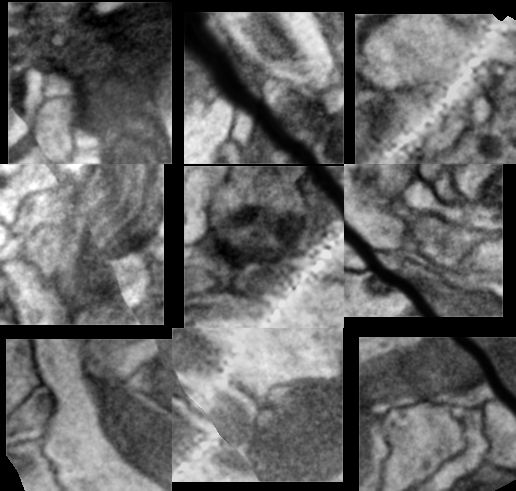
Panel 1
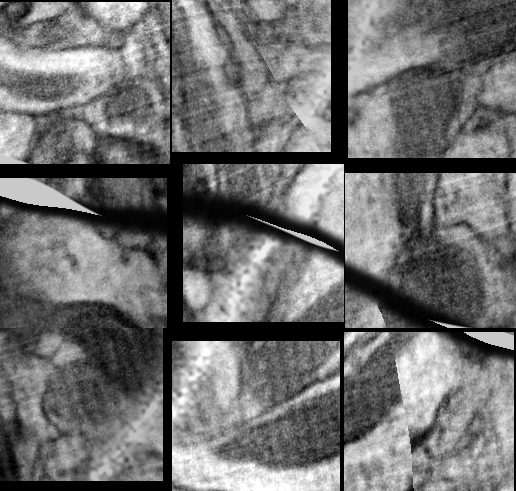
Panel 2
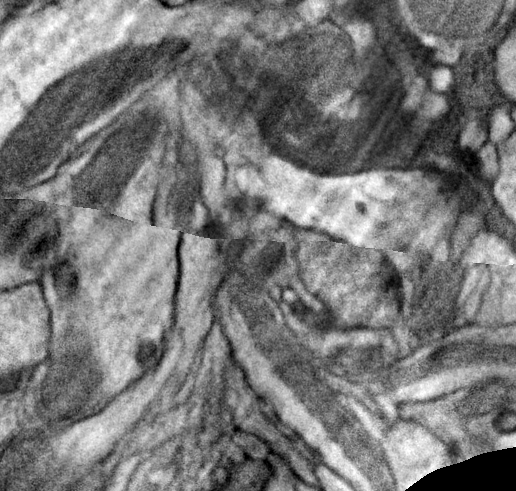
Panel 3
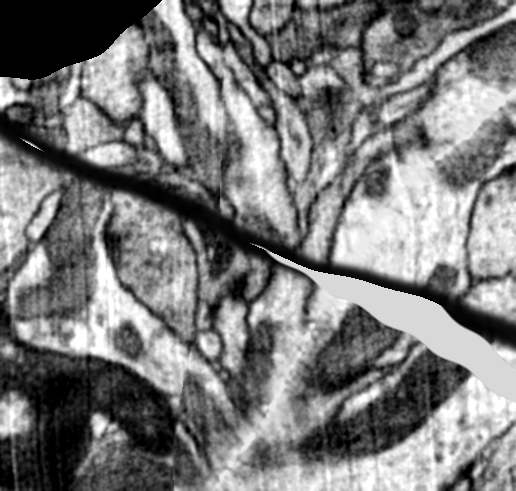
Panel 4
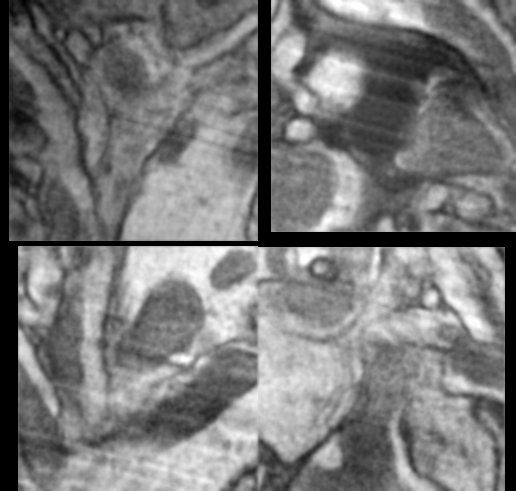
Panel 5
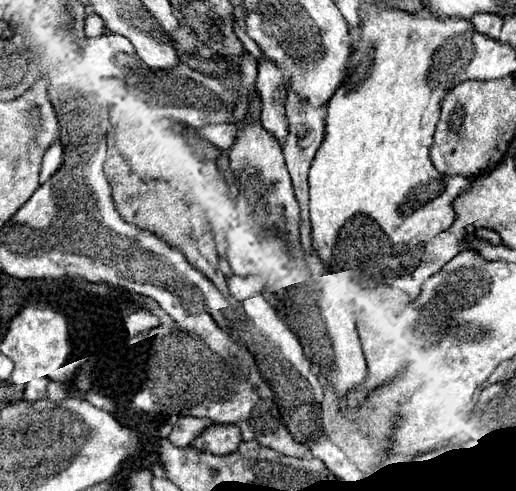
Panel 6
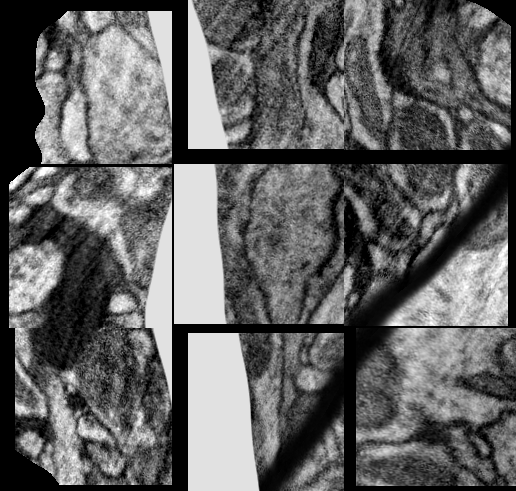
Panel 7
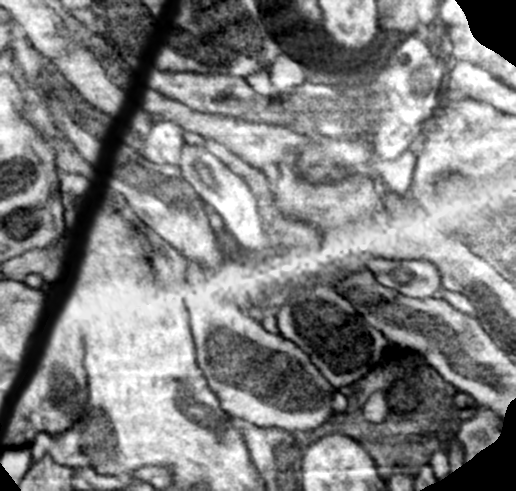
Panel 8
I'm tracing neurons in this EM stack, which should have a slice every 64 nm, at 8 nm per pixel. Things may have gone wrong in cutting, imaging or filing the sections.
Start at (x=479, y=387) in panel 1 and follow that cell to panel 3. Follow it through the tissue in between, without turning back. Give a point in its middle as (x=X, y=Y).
(x=29, y=421)

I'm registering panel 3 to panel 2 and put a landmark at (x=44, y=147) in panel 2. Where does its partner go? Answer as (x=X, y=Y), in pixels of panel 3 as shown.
(x=450, y=296)

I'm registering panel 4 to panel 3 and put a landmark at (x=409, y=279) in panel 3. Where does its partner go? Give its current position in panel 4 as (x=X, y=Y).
(x=96, y=239)

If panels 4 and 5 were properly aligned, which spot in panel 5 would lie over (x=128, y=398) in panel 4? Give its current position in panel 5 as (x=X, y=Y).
(x=449, y=66)

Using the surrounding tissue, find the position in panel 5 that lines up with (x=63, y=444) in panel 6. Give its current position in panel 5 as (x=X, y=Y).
(x=317, y=191)

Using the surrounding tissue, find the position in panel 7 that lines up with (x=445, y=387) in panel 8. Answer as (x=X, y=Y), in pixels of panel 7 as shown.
(x=393, y=20)

